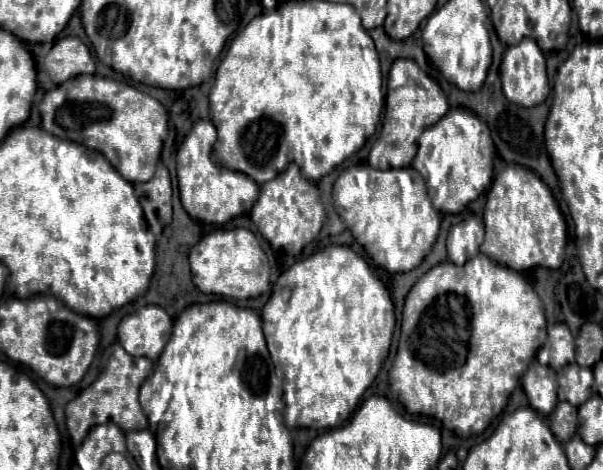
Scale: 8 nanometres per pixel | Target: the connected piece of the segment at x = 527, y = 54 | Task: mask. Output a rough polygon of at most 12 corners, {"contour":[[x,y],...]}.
{"contour":[[533,39],[509,47],[503,93],[521,107],[549,95],[543,51]]}

